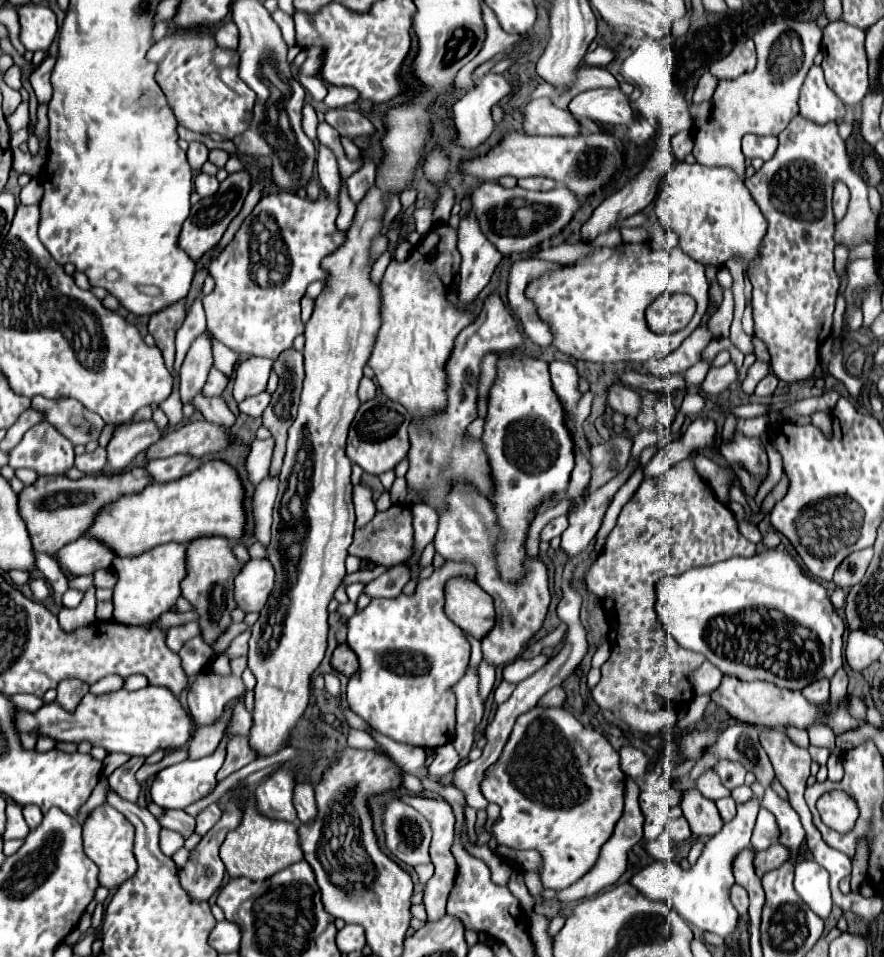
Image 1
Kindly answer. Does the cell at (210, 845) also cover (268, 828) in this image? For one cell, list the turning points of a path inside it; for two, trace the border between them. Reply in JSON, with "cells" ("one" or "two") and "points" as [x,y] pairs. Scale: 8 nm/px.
{"cells":"two","points":[[225,872],[225,865],[219,852],[226,840],[227,834],[240,826],[243,819],[242,805],[249,797]]}

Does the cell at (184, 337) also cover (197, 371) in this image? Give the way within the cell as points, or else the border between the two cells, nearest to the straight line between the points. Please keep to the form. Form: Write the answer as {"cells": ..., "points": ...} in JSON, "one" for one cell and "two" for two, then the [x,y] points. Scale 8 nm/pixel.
{"cells":"two","points":[[178,375],[184,362],[185,354],[188,352],[192,341],[207,330]]}

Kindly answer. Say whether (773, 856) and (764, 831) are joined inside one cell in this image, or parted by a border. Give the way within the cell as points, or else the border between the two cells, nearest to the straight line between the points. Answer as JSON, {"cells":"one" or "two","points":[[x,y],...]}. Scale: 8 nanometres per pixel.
{"cells":"two","points":[[754,853],[765,851],[766,849],[768,849],[768,847],[771,847],[772,845],[775,845],[779,842]]}

